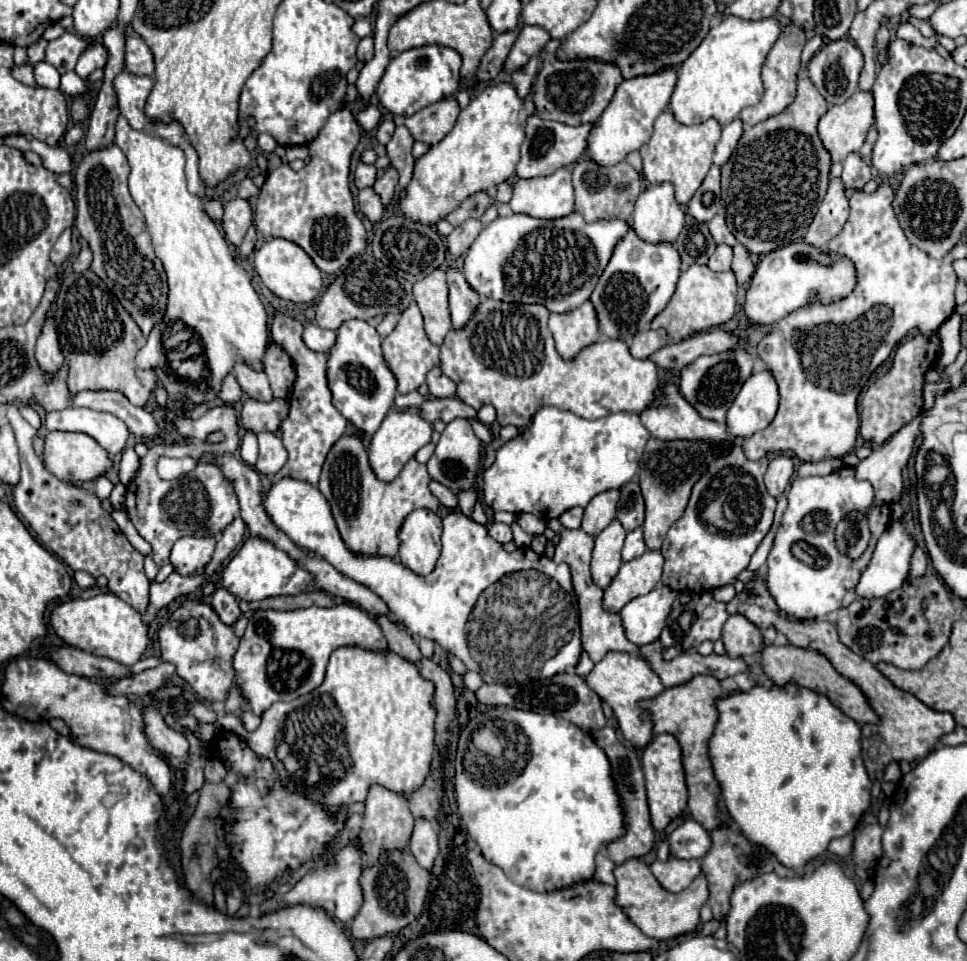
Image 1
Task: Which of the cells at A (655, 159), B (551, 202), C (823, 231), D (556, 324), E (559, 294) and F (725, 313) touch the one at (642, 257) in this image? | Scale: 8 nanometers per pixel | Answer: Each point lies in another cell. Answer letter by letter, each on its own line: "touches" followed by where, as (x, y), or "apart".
A: apart
B: apart
C: apart
D: touches (596, 317)
E: touches (607, 262)
F: touches (668, 302)

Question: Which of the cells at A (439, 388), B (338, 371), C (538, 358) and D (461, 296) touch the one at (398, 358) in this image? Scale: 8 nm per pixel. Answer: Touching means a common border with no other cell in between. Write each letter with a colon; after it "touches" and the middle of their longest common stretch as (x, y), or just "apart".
A: touches (427, 372)
B: touches (389, 365)
C: touches (439, 355)
D: apart

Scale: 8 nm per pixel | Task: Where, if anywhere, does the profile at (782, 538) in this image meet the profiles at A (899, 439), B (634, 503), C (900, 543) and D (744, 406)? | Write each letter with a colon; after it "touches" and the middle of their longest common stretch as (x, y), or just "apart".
A: touches (871, 486)
B: apart
C: touches (871, 555)
D: apart

